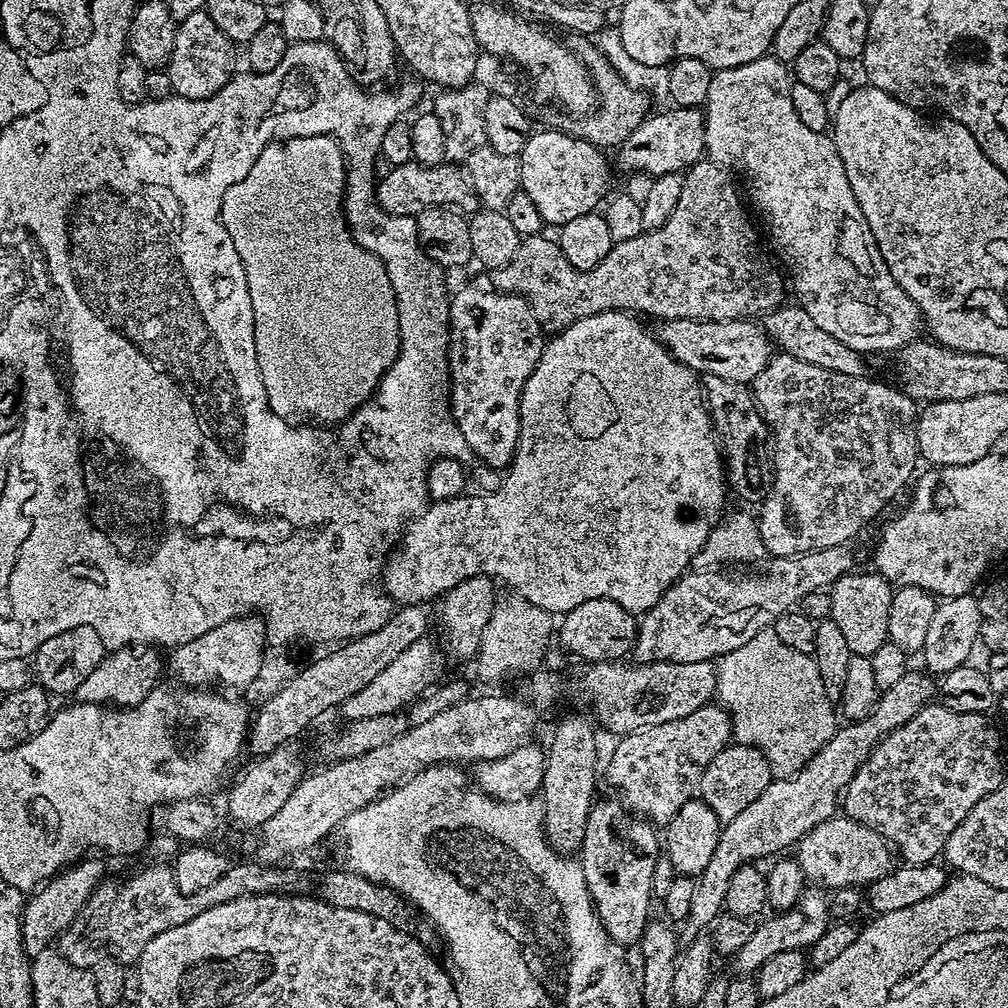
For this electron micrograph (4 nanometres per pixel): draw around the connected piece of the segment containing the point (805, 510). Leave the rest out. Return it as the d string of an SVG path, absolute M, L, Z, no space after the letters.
M776 354L768 361L768 364L762 370L762 374L758 374L756 379L752 381L750 385L752 397L755 398L756 405L760 407L762 418L768 424L770 452L772 448L770 487L759 505L758 523L765 549L773 557L801 556L814 550L826 550L830 546L848 544L851 541L851 536L858 535L887 506L888 500L894 499L904 487L906 487L905 489L909 487L910 481L913 479L912 471L915 470L916 464L918 465L918 449L916 446L917 405L899 387L893 386L891 388L890 385L883 384L880 380L868 379L867 375L838 374L834 370L822 370L822 366L810 366L810 362L802 362L793 356Z

